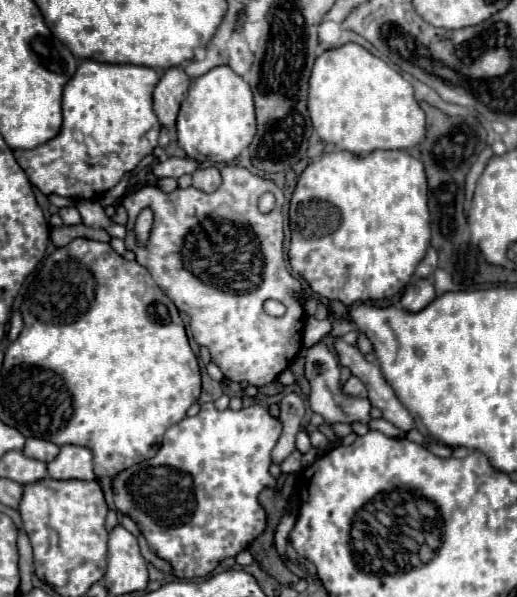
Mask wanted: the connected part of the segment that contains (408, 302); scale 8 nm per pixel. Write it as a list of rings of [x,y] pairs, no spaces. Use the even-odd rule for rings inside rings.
[[[419,278],[405,288],[401,296],[401,306],[409,312],[419,312],[435,298],[435,286],[429,278]]]

